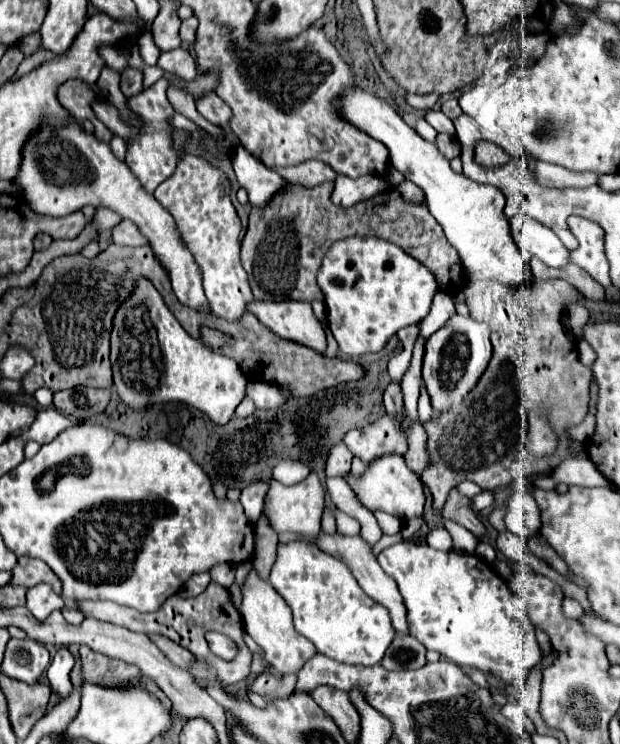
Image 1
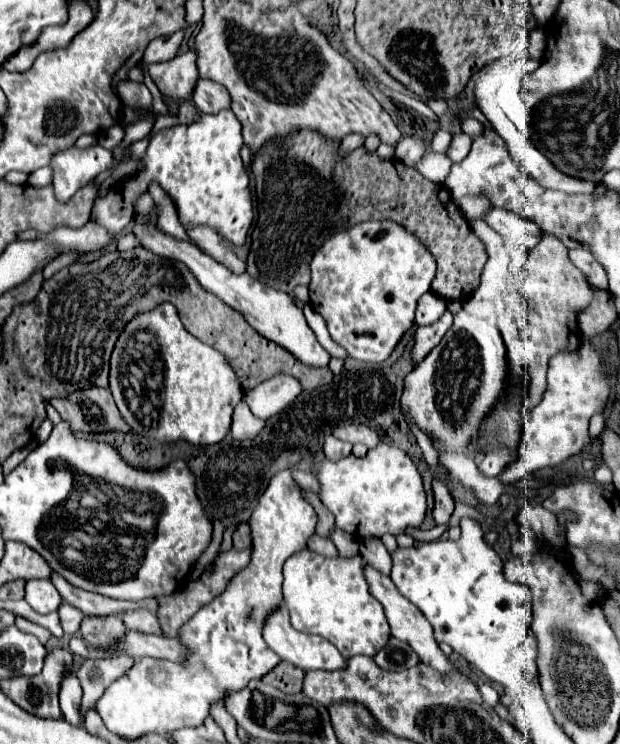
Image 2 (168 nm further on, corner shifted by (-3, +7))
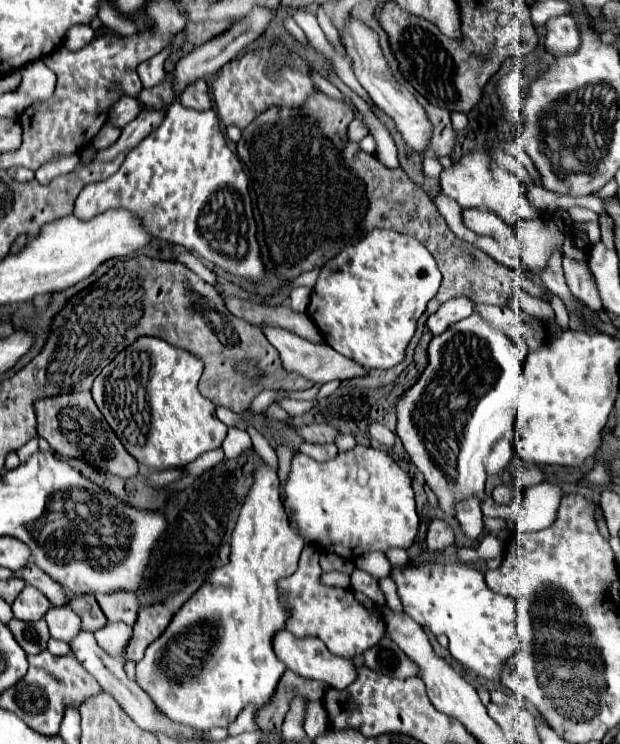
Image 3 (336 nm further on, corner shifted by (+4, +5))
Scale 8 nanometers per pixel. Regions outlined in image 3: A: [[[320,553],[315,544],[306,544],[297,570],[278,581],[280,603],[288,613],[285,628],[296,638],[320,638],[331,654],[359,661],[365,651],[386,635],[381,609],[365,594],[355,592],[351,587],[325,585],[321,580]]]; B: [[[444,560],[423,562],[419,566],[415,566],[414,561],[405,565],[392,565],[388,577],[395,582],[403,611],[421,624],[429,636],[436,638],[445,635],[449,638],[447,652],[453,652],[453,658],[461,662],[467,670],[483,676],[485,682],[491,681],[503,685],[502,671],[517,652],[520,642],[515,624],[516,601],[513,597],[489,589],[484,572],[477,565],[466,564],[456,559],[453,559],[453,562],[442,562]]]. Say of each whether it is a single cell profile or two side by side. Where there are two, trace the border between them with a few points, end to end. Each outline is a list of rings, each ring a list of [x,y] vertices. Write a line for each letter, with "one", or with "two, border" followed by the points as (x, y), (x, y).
A: one
B: one

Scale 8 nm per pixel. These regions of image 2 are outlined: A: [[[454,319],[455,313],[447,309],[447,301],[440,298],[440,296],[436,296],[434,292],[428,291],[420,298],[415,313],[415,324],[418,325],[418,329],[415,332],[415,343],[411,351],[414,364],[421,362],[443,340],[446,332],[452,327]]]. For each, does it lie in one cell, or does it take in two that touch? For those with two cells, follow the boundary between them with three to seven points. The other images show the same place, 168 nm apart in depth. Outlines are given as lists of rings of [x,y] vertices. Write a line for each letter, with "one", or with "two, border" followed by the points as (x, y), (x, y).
A: two, border (447, 309), (433, 322), (418, 327)

